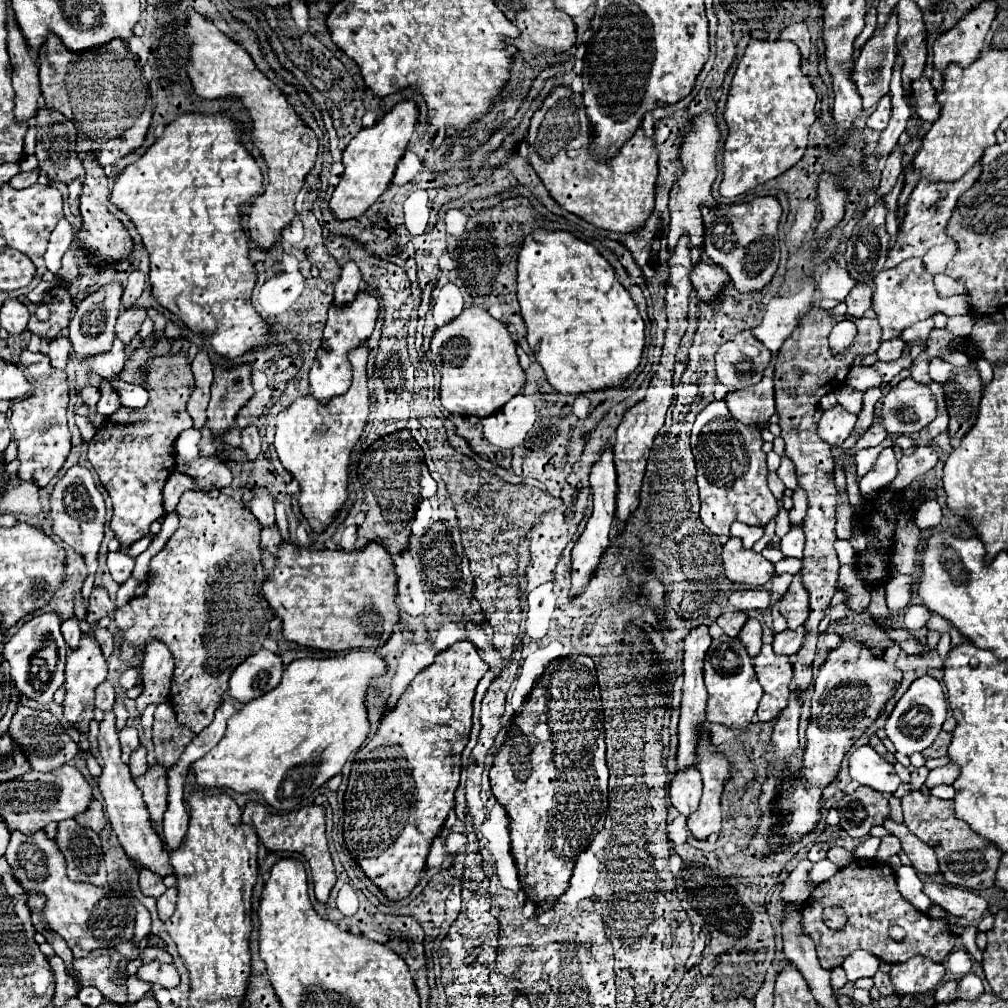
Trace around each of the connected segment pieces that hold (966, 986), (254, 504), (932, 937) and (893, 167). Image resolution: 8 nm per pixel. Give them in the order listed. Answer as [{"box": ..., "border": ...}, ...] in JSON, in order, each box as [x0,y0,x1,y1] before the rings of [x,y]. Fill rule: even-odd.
[{"box":[958,974,984,1000],"border":[[[966,974],[958,982],[958,998],[962,1000],[976,1000],[984,992],[982,980],[974,974]]]},{"box":[250,486,274,526],"border":[[[254,486],[254,498],[250,500],[250,510],[258,518],[260,526],[270,526],[274,522],[274,506],[272,506],[272,496],[266,486]]]},{"box":[802,860,954,970],"border":[[[854,860],[854,862],[850,862],[846,868],[840,868],[830,880],[818,884],[814,888],[812,896],[802,906],[802,910],[804,910],[802,928],[814,940],[820,966],[826,968],[826,970],[832,970],[832,968],[840,966],[844,962],[844,958],[850,956],[854,950],[866,950],[866,952],[874,954],[876,958],[880,958],[882,962],[898,964],[898,962],[904,962],[904,960],[914,958],[914,956],[926,956],[926,958],[932,958],[934,962],[942,962],[952,952],[952,948],[954,948],[954,938],[950,934],[948,922],[928,918],[924,912],[918,912],[908,900],[904,900],[904,896],[898,892],[894,870],[886,862],[884,864],[880,864],[876,860]],[[826,906],[840,906],[840,908],[844,908],[844,912],[848,916],[848,922],[846,922],[846,926],[842,930],[830,930],[822,922],[822,910]],[[892,926],[900,926],[906,932],[906,938],[892,940],[890,934],[888,934]]]},{"box":[878,144,904,196],"border":[[[898,144],[898,148],[888,156],[886,166],[882,170],[882,180],[880,180],[878,196],[884,196],[884,194],[888,194],[894,188],[898,176],[902,174],[902,158],[904,158],[904,148]]]}]

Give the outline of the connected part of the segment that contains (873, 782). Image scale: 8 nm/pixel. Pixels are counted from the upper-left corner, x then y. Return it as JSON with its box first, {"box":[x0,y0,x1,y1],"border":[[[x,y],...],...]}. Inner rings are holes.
{"box":[850,744,900,794],"border":[[[870,744],[858,746],[850,754],[850,778],[862,786],[888,794],[900,786],[900,778],[892,772],[892,764],[886,762]]]}

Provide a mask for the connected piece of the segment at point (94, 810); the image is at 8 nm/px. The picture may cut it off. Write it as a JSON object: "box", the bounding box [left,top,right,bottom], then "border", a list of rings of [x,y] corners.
{"box":[76,800,106,832],"border":[[[92,800],[90,808],[84,814],[80,814],[76,818],[76,822],[80,822],[86,828],[92,828],[94,832],[100,832],[106,826],[106,816],[104,816],[104,810],[102,810],[102,804],[98,800]]]}

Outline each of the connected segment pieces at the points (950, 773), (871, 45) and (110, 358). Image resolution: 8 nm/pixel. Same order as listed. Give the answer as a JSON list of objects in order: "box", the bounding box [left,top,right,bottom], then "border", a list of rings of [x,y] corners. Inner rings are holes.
[{"box":[926,762,958,788],"border":[[[948,762],[946,766],[942,766],[942,768],[934,768],[934,770],[930,770],[930,774],[928,774],[928,778],[926,778],[926,786],[928,788],[934,788],[934,786],[938,786],[938,784],[952,784],[956,778],[958,778],[958,766],[956,764],[952,764],[952,762]]]},{"box":[854,8,898,110],"border":[[[894,8],[886,26],[862,46],[856,60],[854,82],[866,110],[872,108],[884,94],[888,94],[892,66],[896,60],[896,34],[898,22]]]},{"box":[90,338,126,380],"border":[[[116,338],[108,352],[96,354],[96,358],[90,358],[90,368],[98,376],[102,376],[106,380],[114,380],[124,366],[124,358],[126,358],[126,346],[124,346],[124,342],[120,342]]]}]

